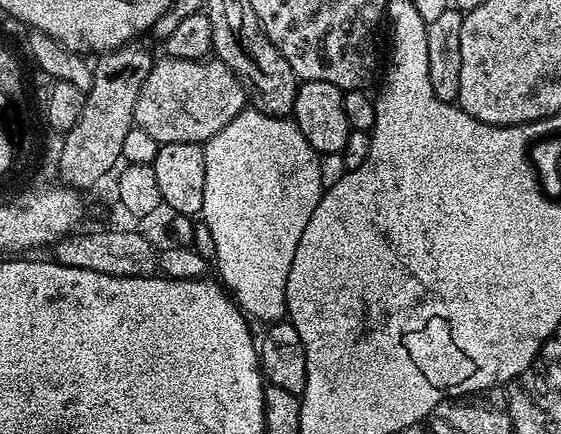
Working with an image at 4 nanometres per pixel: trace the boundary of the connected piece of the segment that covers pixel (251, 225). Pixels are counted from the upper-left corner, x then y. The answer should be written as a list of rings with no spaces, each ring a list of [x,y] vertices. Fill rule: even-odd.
[[[256,109],[240,111],[231,121],[227,121],[227,125],[223,125],[223,129],[219,129],[219,133],[215,133],[215,137],[211,137],[208,143],[204,144],[204,148],[207,161],[207,185],[203,185],[203,209],[200,218],[210,229],[212,240],[215,241],[211,255],[217,258],[217,271],[221,274],[220,282],[250,320],[258,319],[261,325],[284,320],[287,315],[285,309],[287,273],[291,273],[291,261],[295,258],[295,248],[299,246],[299,237],[303,237],[303,229],[307,229],[307,221],[311,221],[311,213],[315,213],[315,205],[319,205],[323,194],[320,163],[322,160],[319,158],[319,152],[309,144],[307,137],[303,137],[303,133],[299,133],[297,124],[292,118],[277,118]]]

